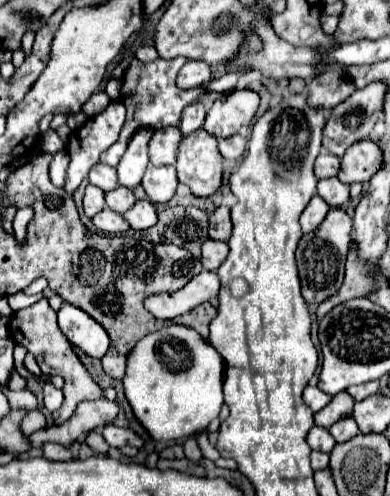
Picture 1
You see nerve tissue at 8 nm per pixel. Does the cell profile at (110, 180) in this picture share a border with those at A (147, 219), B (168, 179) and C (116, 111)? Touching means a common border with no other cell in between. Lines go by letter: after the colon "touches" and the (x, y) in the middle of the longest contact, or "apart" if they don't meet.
A: apart
B: apart
C: touches (91, 168)

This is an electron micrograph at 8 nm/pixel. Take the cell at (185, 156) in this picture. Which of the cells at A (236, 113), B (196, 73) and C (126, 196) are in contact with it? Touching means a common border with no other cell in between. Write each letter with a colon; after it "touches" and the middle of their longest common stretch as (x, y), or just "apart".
A: touches (210, 133)
B: apart
C: apart

